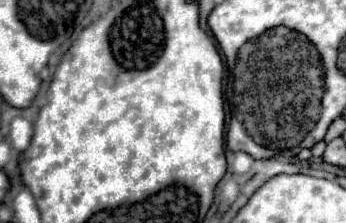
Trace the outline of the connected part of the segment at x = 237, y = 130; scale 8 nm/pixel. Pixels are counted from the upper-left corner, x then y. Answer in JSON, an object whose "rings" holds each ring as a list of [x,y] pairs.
{"rings":[[[236,118],[230,121],[228,133],[226,133],[226,145],[230,151],[246,151],[254,159],[268,159],[268,149],[260,149],[248,135],[244,132],[242,123]]]}

